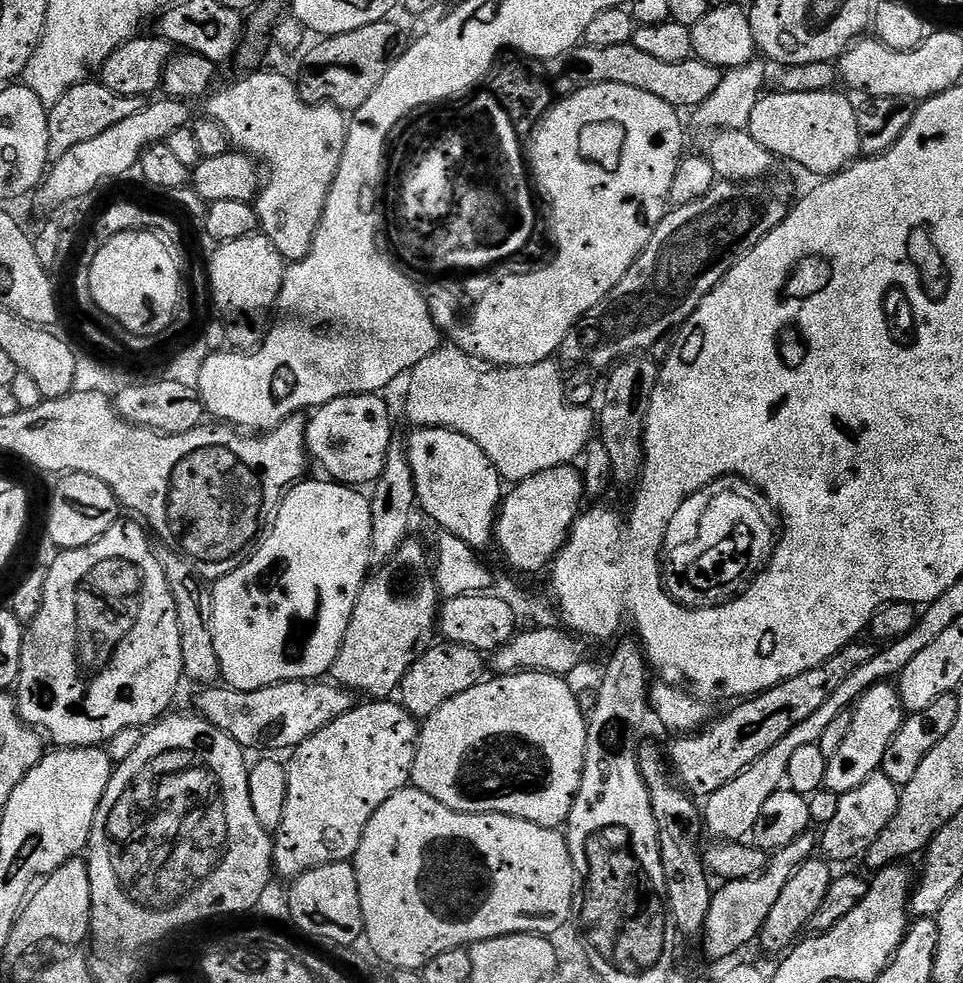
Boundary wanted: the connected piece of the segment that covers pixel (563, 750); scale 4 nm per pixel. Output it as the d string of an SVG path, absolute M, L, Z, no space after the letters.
M515 672L513 676L485 679L438 706L423 721L412 763L411 787L430 794L430 798L455 812L493 812L522 818L543 828L563 829L569 823L570 810L582 782L588 733L585 709L580 709L568 682L552 673Z

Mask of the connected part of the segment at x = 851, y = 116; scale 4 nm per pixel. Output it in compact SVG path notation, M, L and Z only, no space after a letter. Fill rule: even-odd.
M775 90L767 96L761 95L750 115L747 132L773 157L789 160L808 172L813 172L816 178L835 176L837 172L843 172L849 164L853 163L861 155L860 139L858 138L858 118L856 117L857 105L851 104L845 93L840 90L827 92L785 92Z

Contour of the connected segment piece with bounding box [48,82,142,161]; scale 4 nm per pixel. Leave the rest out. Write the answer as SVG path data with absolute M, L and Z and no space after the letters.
M85 82L74 86L57 104L51 105L48 114L48 155L53 161L58 161L74 146L82 146L82 142L90 142L98 138L110 126L118 126L126 118L140 111L142 104L135 96L116 96L103 82Z

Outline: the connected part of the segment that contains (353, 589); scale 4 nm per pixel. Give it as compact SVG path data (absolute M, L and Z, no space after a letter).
M319 478L320 480L301 479L292 485L287 492L283 493L280 507L275 509L270 527L266 535L259 541L258 547L252 555L245 560L242 566L238 566L230 574L226 574L220 580L211 585L212 593L212 621L208 627L214 638L214 650L218 654L220 663L220 674L223 683L230 688L238 690L258 690L271 684L282 684L286 680L307 680L309 682L319 681L331 673L334 662L338 658L338 650L346 638L346 630L350 626L350 618L354 614L356 599L364 581L370 575L372 564L372 543L370 542L370 506L371 499L364 496L363 491L347 484L338 484L334 480Z

